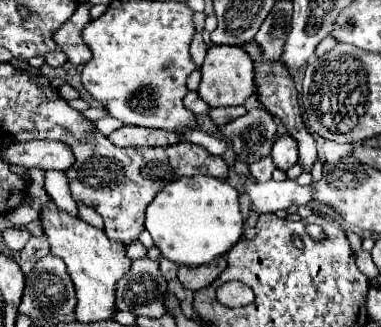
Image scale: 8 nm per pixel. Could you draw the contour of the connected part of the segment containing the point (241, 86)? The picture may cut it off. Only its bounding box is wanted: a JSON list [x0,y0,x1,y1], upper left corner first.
[197,45,255,107]

